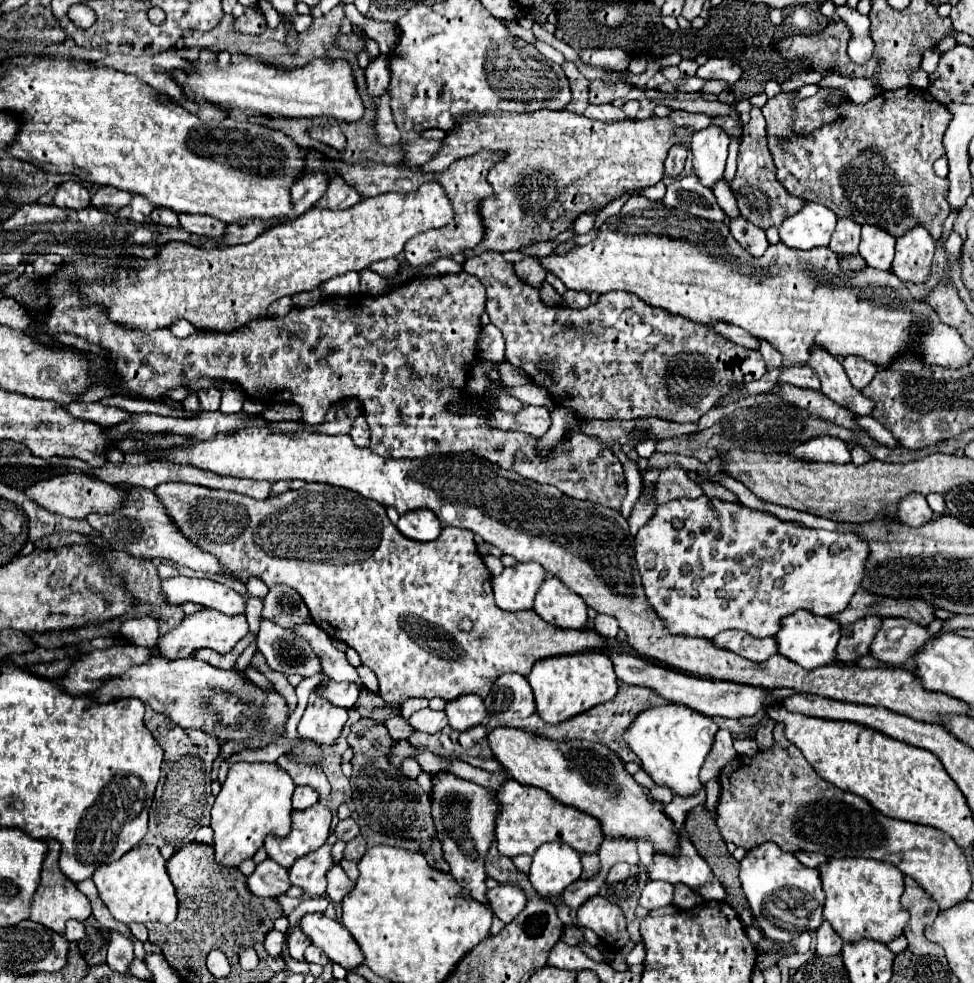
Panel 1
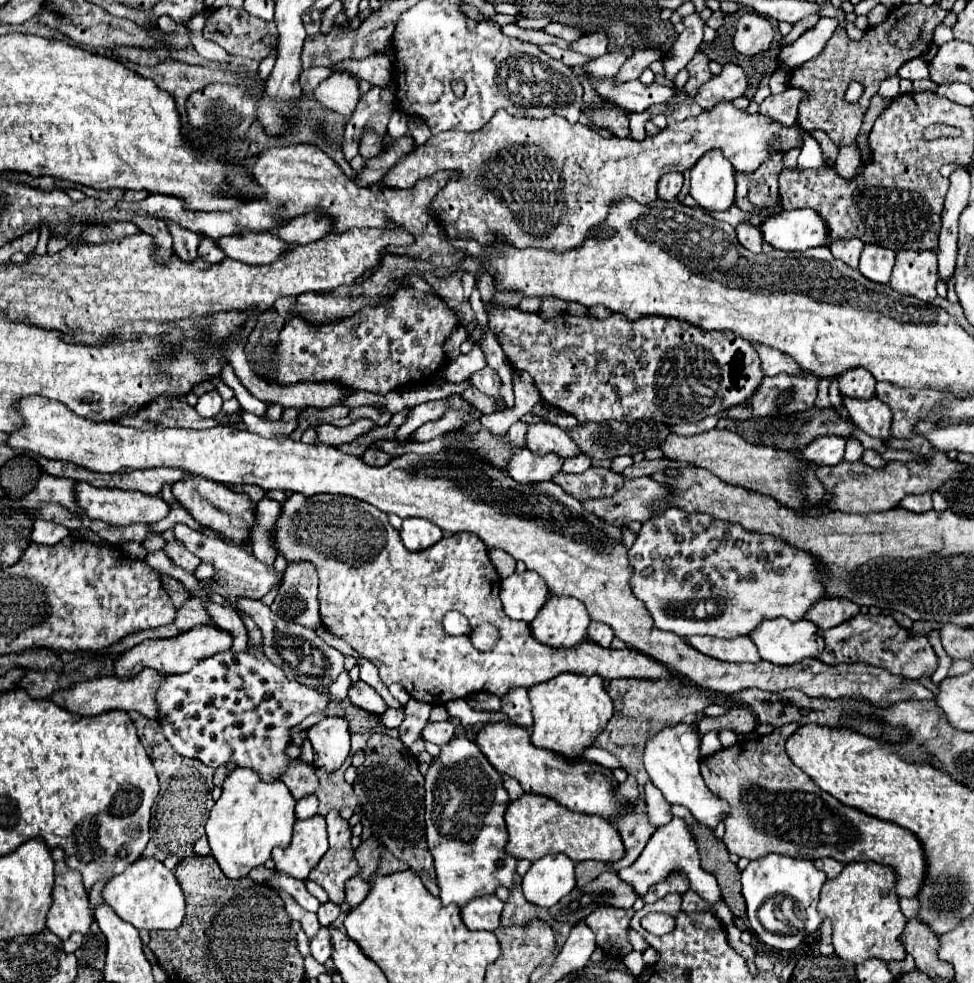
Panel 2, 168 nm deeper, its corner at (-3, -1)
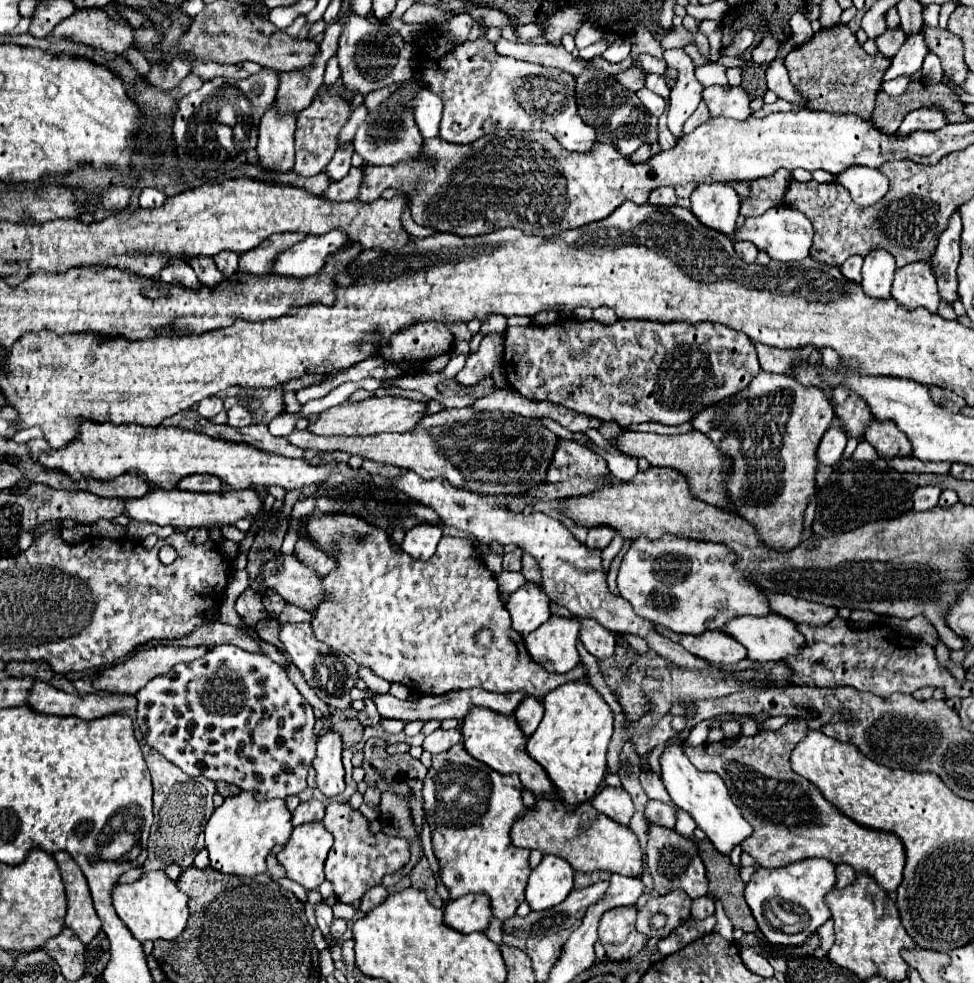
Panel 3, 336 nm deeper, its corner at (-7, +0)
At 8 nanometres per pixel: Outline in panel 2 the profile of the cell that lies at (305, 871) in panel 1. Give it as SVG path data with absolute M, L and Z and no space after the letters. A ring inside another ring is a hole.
M331 809L327 815L325 815L325 821L327 821L327 831L329 831L329 851L323 855L323 859L319 861L319 865L315 867L315 871L311 871L309 879L319 883L327 893L329 893L329 899L337 905L341 905L345 901L345 883L359 875L361 873L361 867L357 865L355 861L355 849L351 847L351 827L349 827L349 821L345 821L337 809Z

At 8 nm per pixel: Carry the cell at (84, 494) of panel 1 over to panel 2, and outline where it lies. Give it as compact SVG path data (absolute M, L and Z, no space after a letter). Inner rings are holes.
M77 483L75 489L77 503L83 507L87 519L101 519L111 525L133 525L133 523L155 523L169 513L169 503L163 501L161 495L145 495L145 493L133 493L123 489L97 489L89 483Z

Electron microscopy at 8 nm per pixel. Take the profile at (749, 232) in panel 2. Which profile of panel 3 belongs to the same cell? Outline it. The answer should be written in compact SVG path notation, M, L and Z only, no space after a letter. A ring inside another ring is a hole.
M743 240L743 242L735 242L735 250L737 250L737 254L739 254L739 258L743 258L745 262L755 262L755 258L757 258L757 246L753 244L753 242L747 242L747 240Z

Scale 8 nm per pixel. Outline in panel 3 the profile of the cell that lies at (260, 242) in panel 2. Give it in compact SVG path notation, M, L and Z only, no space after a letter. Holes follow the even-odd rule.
M331 230L323 236L307 236L305 240L297 242L289 250L283 250L279 258L275 258L275 274L297 276L305 278L317 274L325 264L325 258L343 248L347 244L347 236L339 230Z

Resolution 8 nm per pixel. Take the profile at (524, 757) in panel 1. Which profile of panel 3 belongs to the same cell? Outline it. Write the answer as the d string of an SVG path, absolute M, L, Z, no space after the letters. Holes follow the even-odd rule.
M473 708L471 714L467 714L467 718L463 720L461 734L463 734L465 750L479 762L491 766L493 770L497 770L503 776L517 774L519 780L523 782L523 786L527 790L531 790L533 794L555 794L557 792L555 784L547 778L547 772L543 770L543 766L539 766L539 762L535 762L527 754L527 750L525 750L527 736L519 728L515 716L503 716L493 710L487 710L487 708Z

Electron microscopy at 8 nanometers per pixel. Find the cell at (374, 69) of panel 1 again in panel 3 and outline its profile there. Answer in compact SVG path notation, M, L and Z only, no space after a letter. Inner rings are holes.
M353 142L343 144L343 146L335 152L333 160L331 160L331 162L327 164L327 168L325 168L327 176L329 176L333 182L337 182L337 180L341 180L343 176L347 176L349 168L351 168L351 156L353 156Z

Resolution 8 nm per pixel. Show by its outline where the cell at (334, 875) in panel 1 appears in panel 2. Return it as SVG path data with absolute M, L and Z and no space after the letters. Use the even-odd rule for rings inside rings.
M355 877L355 879L351 879L351 883L347 883L345 901L347 901L351 907L357 907L357 905L361 905L363 899L367 897L367 891L369 891L369 885L367 885L361 877Z

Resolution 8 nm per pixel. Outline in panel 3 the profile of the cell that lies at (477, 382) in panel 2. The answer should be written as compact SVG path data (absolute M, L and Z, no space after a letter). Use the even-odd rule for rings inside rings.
M489 333L484 336L479 350L466 359L465 368L455 376L455 382L461 386L473 386L483 378L491 377L493 368L503 361L504 348L503 334Z

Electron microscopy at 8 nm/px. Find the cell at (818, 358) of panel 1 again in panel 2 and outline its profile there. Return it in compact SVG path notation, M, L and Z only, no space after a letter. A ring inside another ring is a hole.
M843 399L843 405L849 411L851 421L861 427L865 433L869 433L871 437L879 437L883 441L891 439L891 421L893 421L893 413L891 409L875 399Z

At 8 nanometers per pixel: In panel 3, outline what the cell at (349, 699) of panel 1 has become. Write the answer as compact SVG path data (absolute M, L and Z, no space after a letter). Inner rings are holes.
M213 646L195 662L177 664L171 672L153 678L135 696L139 700L137 722L147 742L189 776L231 782L241 790L257 790L265 798L287 798L305 790L307 770L315 758L315 714L311 704L307 704L295 684L287 678L285 670L269 656L247 652L237 646ZM245 684L247 702L233 702L235 688L243 694Z

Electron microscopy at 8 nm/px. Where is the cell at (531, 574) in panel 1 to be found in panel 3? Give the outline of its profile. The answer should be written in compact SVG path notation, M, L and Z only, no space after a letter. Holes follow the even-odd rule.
M527 582L519 590L515 590L507 600L507 610L511 614L513 628L521 636L537 630L551 616L549 598L537 582Z

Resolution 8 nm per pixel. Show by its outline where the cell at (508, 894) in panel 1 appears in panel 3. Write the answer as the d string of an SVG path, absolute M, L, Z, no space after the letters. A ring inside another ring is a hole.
M465 894L445 904L445 924L463 932L485 932L493 920L487 894Z

